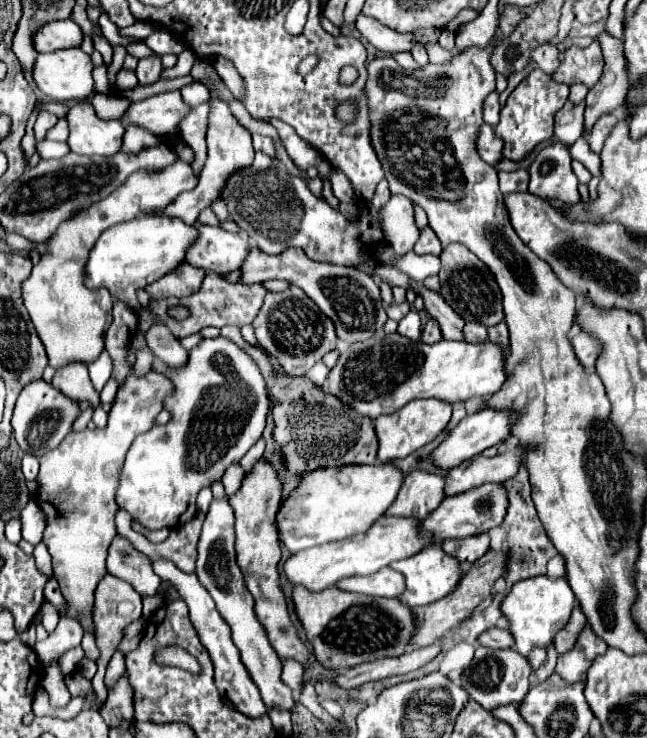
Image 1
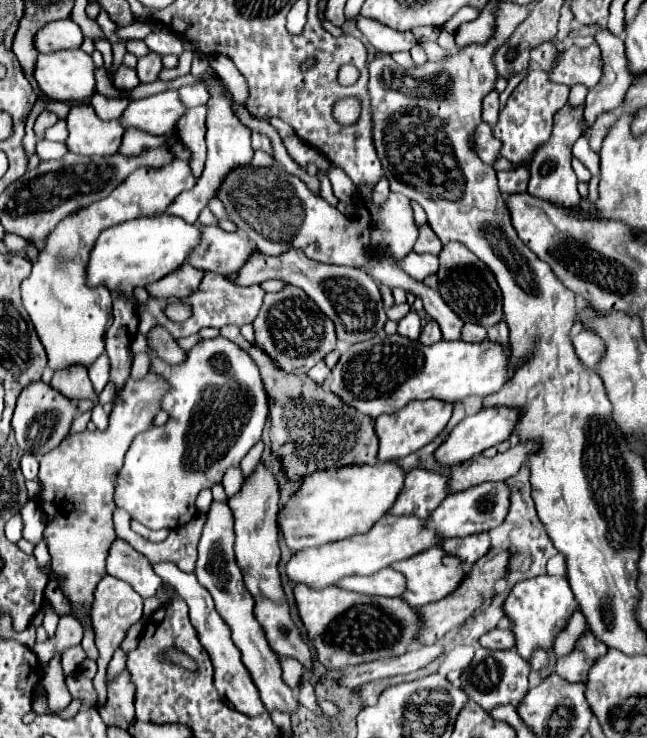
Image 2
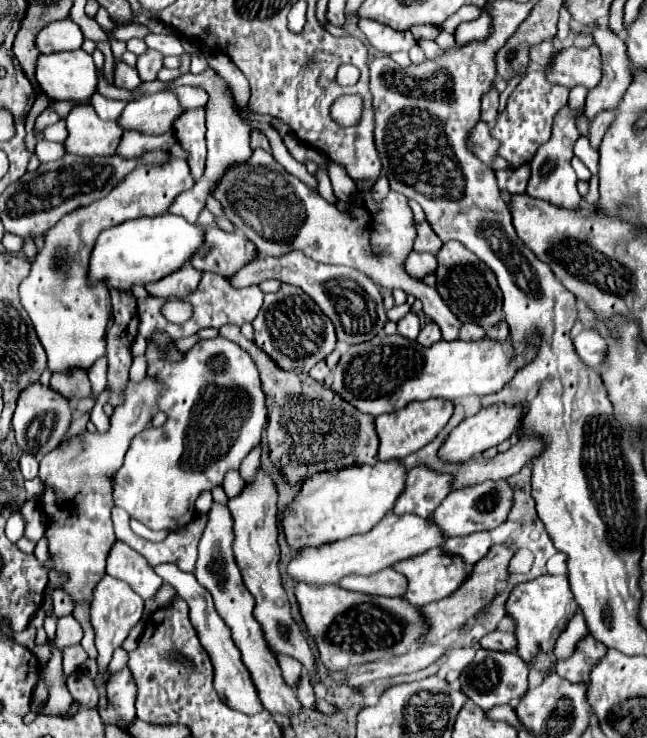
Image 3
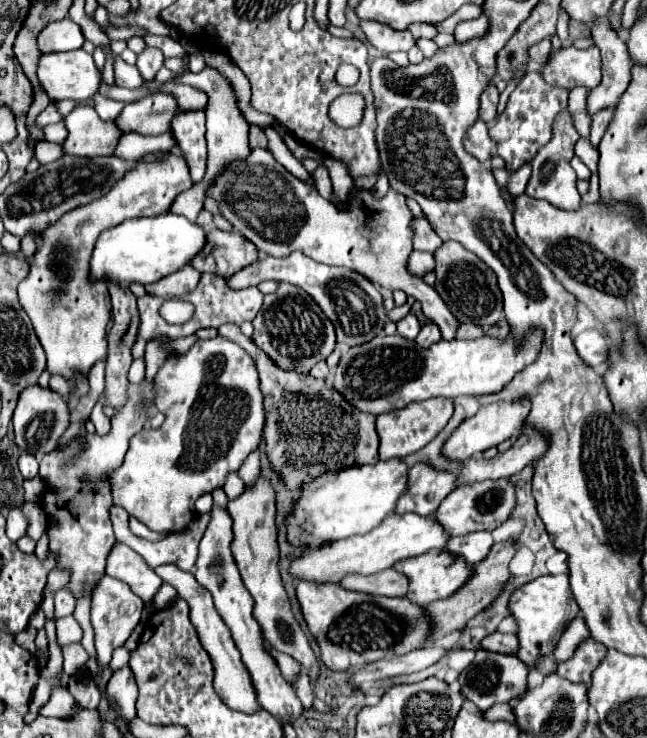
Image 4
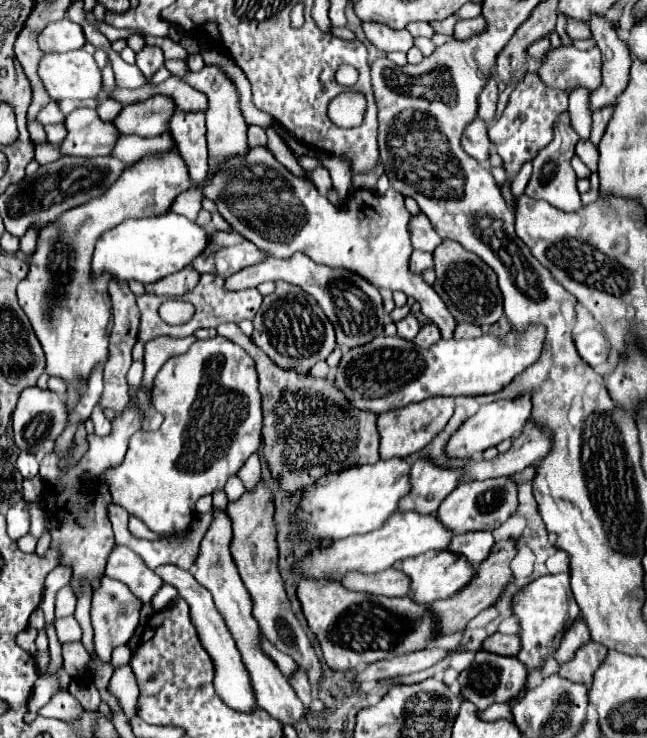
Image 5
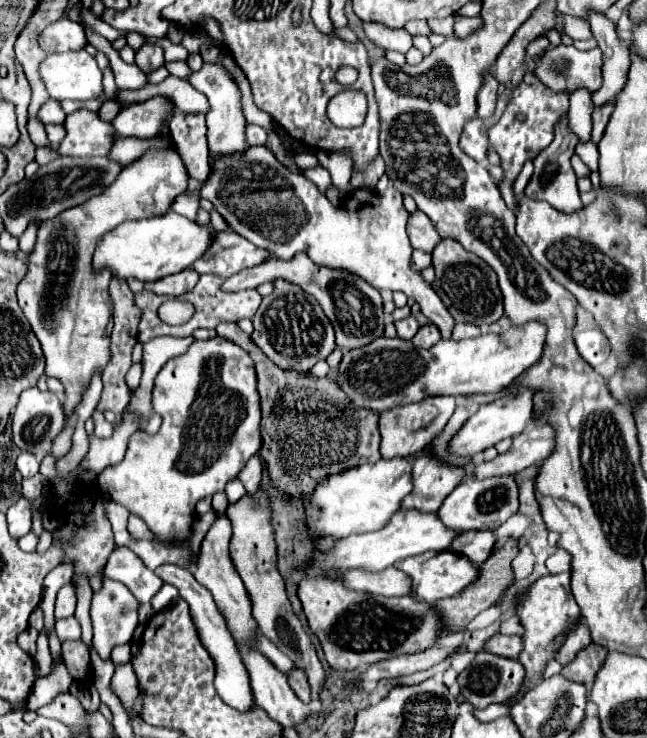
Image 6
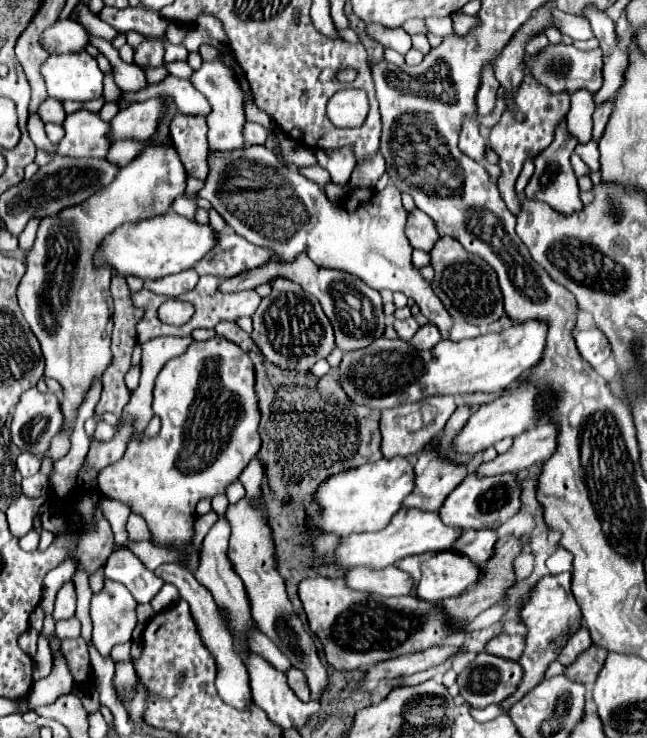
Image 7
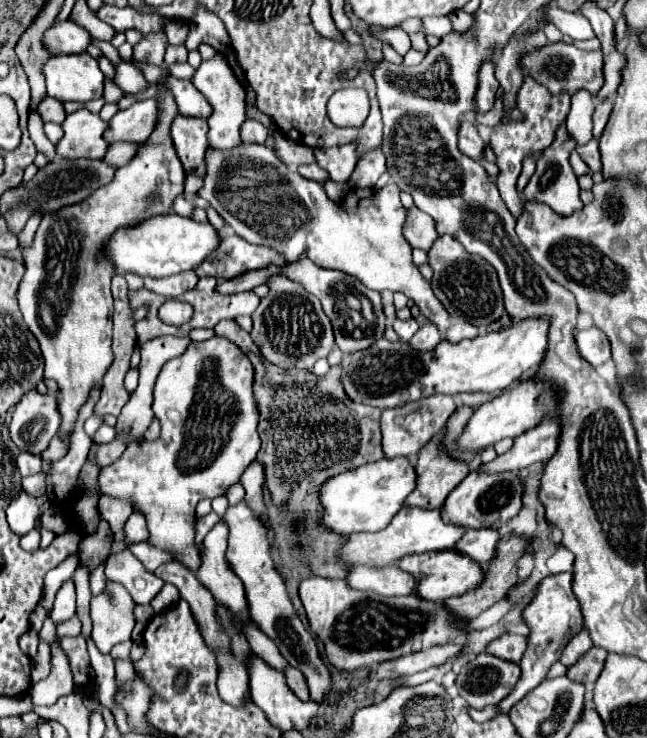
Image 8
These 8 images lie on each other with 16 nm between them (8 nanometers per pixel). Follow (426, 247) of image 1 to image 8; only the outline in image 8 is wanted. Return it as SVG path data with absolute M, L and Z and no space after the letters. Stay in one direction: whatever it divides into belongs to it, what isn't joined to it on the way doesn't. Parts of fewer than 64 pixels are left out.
M412 208L412 210L408 210L408 216L406 216L404 236L412 244L412 248L420 248L420 250L428 252L428 248L432 248L432 244L436 242L438 232L434 228L432 218L428 218L422 210Z

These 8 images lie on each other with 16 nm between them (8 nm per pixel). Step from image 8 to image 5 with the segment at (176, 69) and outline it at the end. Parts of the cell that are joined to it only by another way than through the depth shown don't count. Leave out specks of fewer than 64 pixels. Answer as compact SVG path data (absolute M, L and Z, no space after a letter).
M165 60L164 65L172 74L180 78L182 78L182 76L185 76L187 73L190 72L190 69L183 60Z

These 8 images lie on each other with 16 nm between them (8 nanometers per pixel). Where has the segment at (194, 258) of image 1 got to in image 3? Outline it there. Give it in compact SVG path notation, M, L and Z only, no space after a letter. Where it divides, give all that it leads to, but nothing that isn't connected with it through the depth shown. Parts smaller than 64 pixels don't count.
M216 226L204 228L204 244L190 264L202 272L216 272L224 278L236 274L256 254L254 244L242 232L224 232Z

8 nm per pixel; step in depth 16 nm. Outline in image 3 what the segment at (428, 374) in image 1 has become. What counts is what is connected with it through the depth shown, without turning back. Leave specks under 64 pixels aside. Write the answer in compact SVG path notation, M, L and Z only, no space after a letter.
M376 334L372 340L364 344L354 344L348 348L344 356L340 356L336 368L332 370L328 384L332 392L340 394L342 400L352 404L364 414L380 416L388 412L396 412L404 408L412 400L458 400L464 396L486 396L502 390L502 386L512 380L518 368L528 364L534 356L534 348L530 348L522 356L514 356L512 344L496 342L490 338L464 342L464 340L440 340L428 348L394 334Z

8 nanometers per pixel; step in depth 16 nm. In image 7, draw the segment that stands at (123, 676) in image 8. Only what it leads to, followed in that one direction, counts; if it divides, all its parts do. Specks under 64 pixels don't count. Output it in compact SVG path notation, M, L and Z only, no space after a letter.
M120 662L116 666L116 674L114 674L114 690L128 692L128 690L132 690L134 682L136 682L136 672L134 672L132 662Z

